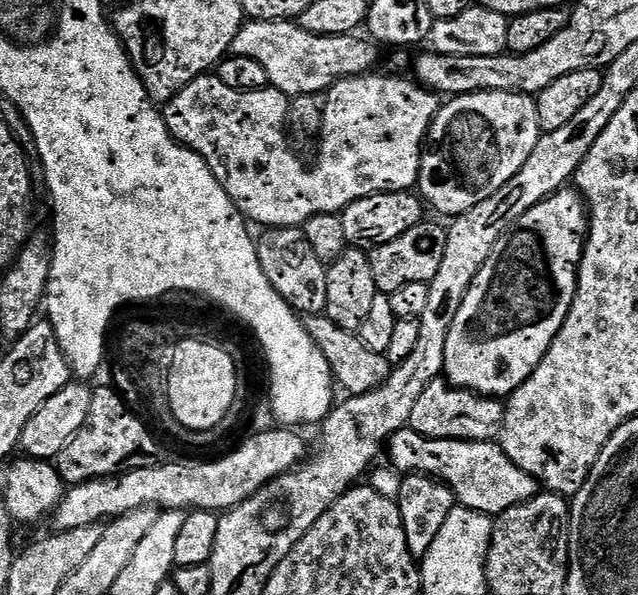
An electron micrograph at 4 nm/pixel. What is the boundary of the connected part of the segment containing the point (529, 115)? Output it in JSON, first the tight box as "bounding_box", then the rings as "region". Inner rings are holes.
{"bounding_box":[418,91,540,219],"region":[[[481,91],[444,100],[427,133],[418,192],[430,208],[432,205],[437,212],[448,213],[448,218],[454,219],[501,191],[525,167],[525,159],[533,155],[540,136],[534,96]],[[443,165],[455,177],[443,177]]]}

